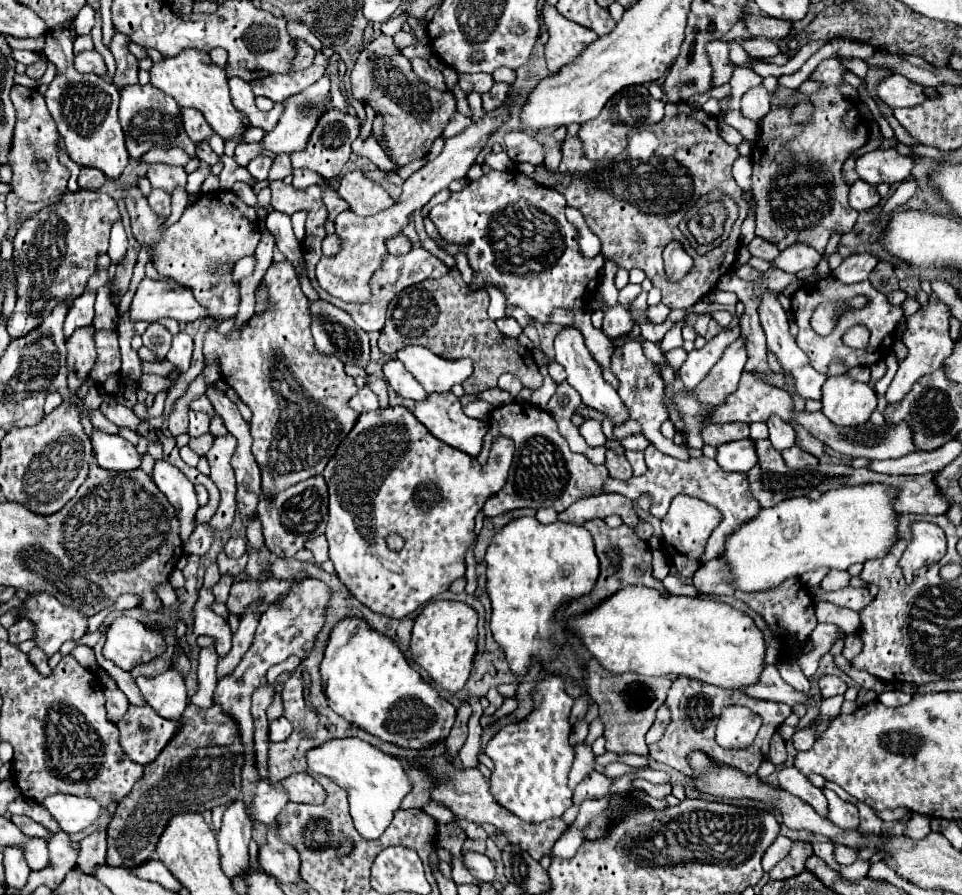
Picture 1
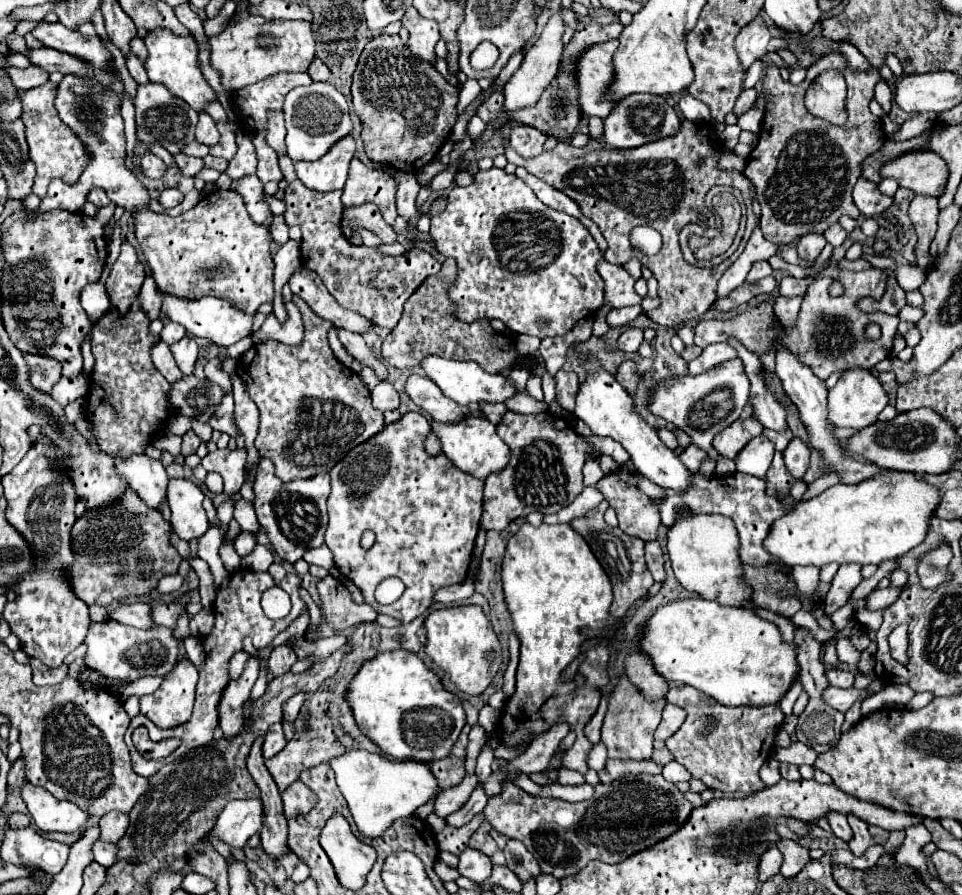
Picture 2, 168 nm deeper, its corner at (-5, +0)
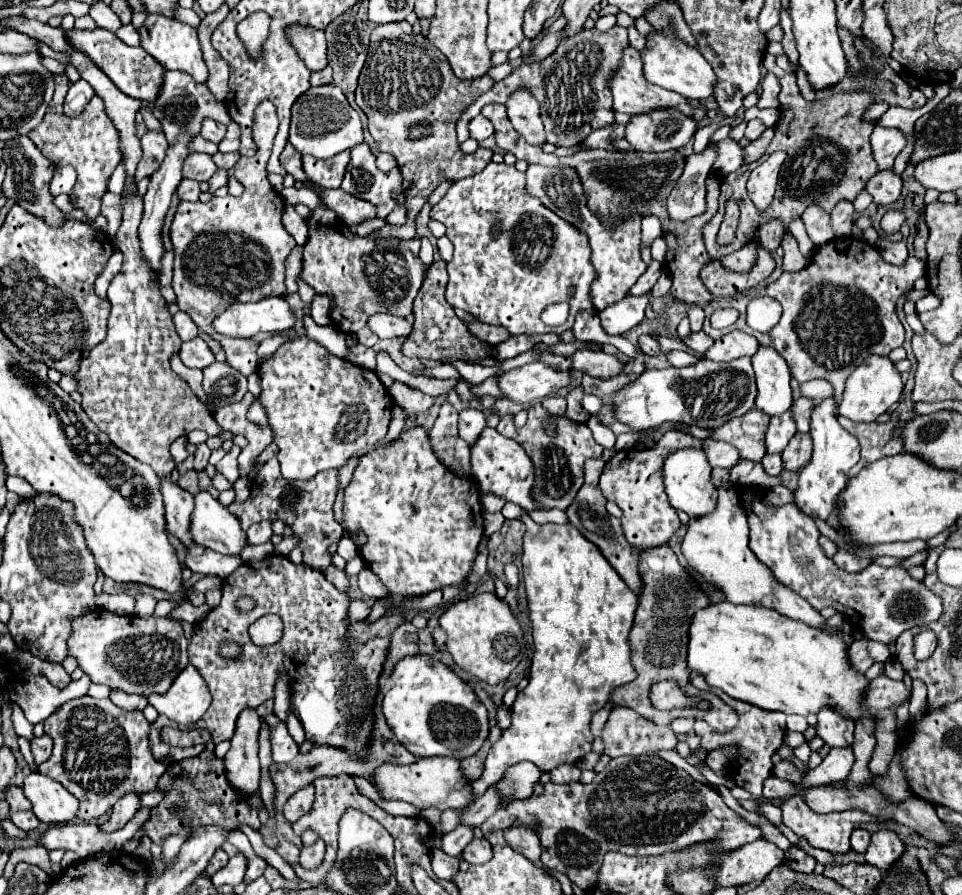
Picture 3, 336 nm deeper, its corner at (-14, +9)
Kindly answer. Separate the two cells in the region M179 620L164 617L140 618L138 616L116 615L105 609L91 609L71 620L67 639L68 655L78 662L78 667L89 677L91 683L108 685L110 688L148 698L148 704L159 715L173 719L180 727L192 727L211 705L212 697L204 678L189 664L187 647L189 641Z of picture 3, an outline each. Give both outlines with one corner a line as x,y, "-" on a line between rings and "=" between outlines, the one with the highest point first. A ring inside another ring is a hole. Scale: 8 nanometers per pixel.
91,609
71,620
69,637
67,639
68,655
78,662
78,667
89,677
91,683
108,685
110,688
136,694
141,697
151,697
152,694
165,696
180,673
189,665
187,647
189,641
184,637
184,631
179,620
164,617
140,618
138,616
116,615
105,609
=
191,664
176,677
165,696
152,694
147,698
159,715
173,719
180,727
195,725
206,714
213,699
204,678

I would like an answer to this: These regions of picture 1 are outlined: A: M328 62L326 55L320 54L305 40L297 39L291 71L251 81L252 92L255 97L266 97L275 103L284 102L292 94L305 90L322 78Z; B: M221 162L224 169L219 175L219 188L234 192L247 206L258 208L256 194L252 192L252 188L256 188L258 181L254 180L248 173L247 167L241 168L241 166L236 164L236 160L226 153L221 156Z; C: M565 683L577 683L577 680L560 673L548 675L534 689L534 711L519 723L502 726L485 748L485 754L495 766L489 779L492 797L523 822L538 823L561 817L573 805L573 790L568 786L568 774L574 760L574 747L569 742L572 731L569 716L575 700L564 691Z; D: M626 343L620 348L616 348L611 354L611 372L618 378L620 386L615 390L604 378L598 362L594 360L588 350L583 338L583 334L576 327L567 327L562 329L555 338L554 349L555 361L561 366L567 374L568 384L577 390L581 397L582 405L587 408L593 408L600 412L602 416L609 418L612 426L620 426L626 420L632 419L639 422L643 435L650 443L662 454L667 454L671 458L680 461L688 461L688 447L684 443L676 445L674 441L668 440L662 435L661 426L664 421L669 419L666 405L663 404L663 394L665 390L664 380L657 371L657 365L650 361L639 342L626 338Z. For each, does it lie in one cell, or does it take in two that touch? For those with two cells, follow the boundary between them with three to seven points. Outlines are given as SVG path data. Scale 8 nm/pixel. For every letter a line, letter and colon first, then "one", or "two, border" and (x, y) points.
A: two, border (319, 53), (314, 57), (309, 66), (291, 71)
B: two, border (251, 189), (245, 183), (238, 181), (231, 188), (232, 190)
C: one
D: two, border (617, 390), (617, 394), (626, 407), (629, 417)

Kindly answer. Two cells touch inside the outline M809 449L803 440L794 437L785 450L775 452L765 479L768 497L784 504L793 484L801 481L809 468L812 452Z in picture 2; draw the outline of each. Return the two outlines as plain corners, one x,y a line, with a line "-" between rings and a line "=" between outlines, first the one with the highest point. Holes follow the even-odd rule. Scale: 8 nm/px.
794,437
787,448
782,450
787,470
800,480
805,476
810,465
809,458
811,458
812,451
809,449
803,440
800,440
799,437
=
776,451
771,461
771,467
766,473
766,493
768,497
775,498
776,502
784,504
789,498
791,487
795,482
801,481
795,475
791,475
783,458
783,451

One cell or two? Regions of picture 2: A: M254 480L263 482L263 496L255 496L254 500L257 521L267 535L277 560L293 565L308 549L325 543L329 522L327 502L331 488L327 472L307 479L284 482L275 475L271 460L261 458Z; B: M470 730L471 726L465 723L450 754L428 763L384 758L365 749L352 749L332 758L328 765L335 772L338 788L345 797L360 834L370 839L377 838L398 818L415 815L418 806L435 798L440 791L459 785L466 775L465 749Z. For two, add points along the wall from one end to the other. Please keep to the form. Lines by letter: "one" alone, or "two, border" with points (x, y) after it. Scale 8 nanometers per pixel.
A: one
B: two, border (427, 763), (434, 777), (439, 791)

